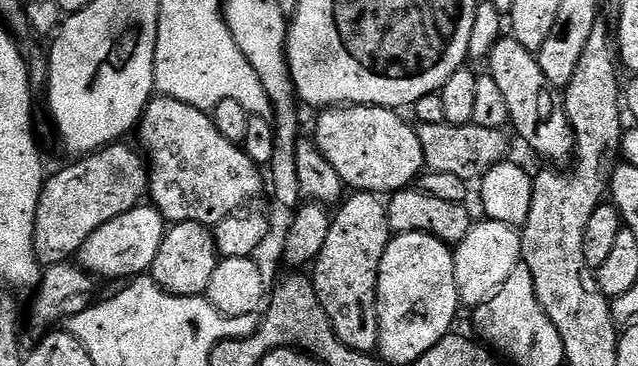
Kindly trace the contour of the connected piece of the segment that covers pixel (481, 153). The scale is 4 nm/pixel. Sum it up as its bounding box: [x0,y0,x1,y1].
[417,124,505,182]

